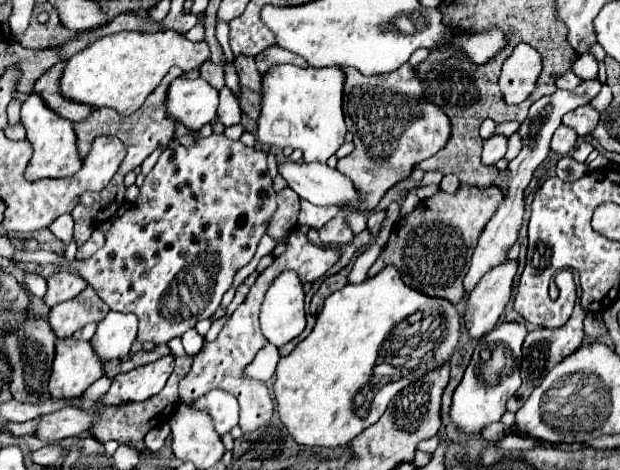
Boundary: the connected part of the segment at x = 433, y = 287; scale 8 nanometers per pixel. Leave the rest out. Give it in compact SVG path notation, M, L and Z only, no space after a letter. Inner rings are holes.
M460 185L454 195L438 191L430 199L420 201L408 217L394 225L394 237L390 235L388 245L384 247L378 261L370 267L368 277L374 277L384 267L394 265L408 287L422 291L428 297L440 297L456 305L466 295L462 289L462 279L468 271L468 261L476 241L492 213L498 209L500 199L504 199L504 195L496 185L486 189Z

